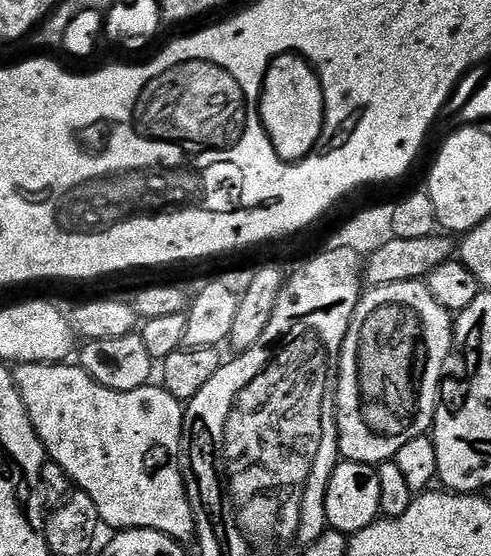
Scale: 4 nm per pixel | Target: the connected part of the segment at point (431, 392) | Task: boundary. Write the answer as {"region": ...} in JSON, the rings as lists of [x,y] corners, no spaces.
{"region":[[[423,281],[399,282],[398,284],[386,284],[385,286],[371,287],[361,297],[358,308],[350,320],[350,328],[346,332],[346,340],[340,349],[340,367],[336,377],[336,427],[340,437],[340,458],[350,462],[367,462],[369,464],[379,464],[395,459],[398,448],[406,444],[409,440],[414,440],[418,436],[428,434],[431,431],[432,423],[436,420],[436,407],[438,399],[442,394],[442,383],[445,381],[444,365],[448,358],[453,357],[452,331],[454,329],[453,315],[448,313],[434,296],[430,296],[430,288]]]}

